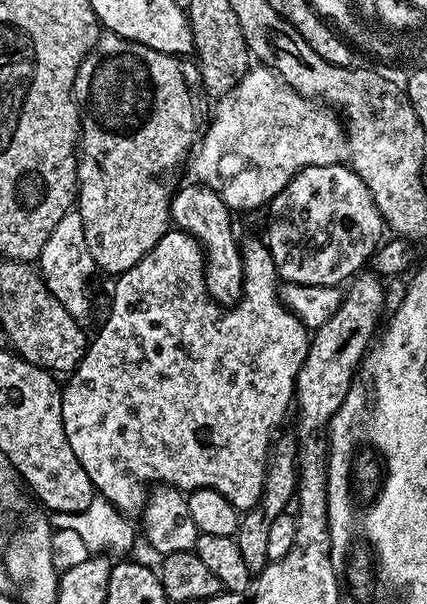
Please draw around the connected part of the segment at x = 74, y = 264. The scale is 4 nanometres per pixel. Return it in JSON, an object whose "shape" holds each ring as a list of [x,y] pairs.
{"shape":[[[73,211],[62,215],[62,220],[50,231],[50,239],[46,239],[46,247],[42,247],[38,258],[38,272],[46,283],[46,287],[58,303],[62,303],[66,311],[79,321],[85,320],[90,311],[90,293],[92,273],[97,272],[94,259],[90,255],[90,247],[86,247],[86,227],[82,227],[82,215]]]}

